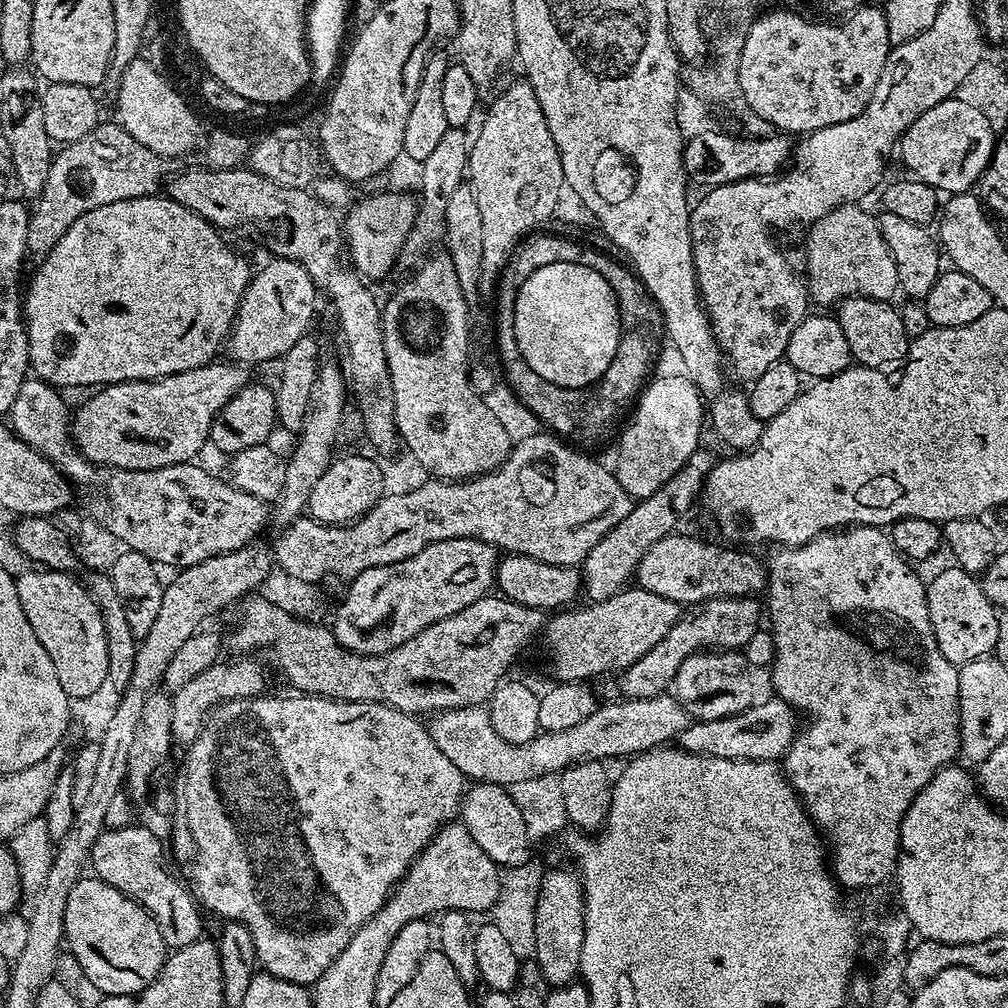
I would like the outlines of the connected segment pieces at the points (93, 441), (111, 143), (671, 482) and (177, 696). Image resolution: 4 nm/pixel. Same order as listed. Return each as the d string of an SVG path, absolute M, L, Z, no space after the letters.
M213 362L211 364L203 364L200 368L194 370L182 370L178 374L170 374L163 376L157 380L123 380L117 384L105 384L96 392L80 409L75 409L74 415L70 420L70 431L72 439L80 453L92 464L98 464L105 468L121 468L122 470L154 470L162 466L174 466L175 464L187 464L195 461L204 443L210 440L212 424L216 420L216 416L222 410L222 406L226 404L238 392L250 383L248 376L249 369L243 364L235 362L227 362L228 364L220 364L221 362Z
M97 123L96 128L90 130L90 134L82 134L82 138L78 138L77 141L65 143L53 155L52 165L46 174L44 189L39 196L35 197L33 204L36 205L31 205L28 213L28 252L31 255L43 257L79 216L98 206L110 206L110 202L157 195L159 188L156 187L159 184L161 187L162 181L169 175L169 161L165 157L152 153L146 146L142 146L142 143L135 141L119 123L104 123Z
M701 446L696 449L694 454L690 454L688 461L666 483L658 486L658 490L654 490L654 494L650 494L645 500L636 500L630 514L626 514L626 518L622 518L622 522L618 522L618 526L610 529L602 538L602 542L598 542L598 546L594 546L594 550L590 550L590 554L586 554L582 565L582 588L585 593L588 591L587 599L589 601L605 600L607 596L612 596L615 592L621 591L635 577L636 566L642 560L642 554L650 546L654 546L654 542L658 542L664 536L677 531L676 523L679 522L680 515L691 506L696 496L698 498L703 493L704 482L716 464L717 457L711 456L706 448Z
M237 656L223 664L217 662L206 670L190 678L185 686L173 691L171 708L171 734L173 741L181 746L192 744L200 733L205 717L217 706L227 700L239 697L259 696L263 693L264 672L261 666L250 656Z

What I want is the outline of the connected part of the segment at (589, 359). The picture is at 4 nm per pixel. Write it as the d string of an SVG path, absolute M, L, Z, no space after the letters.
M553 259L550 262L550 266L542 266L538 270L534 270L528 275L526 282L522 282L522 286L516 292L516 301L514 302L514 338L516 339L516 350L519 359L524 360L526 366L530 370L534 370L534 374L538 374L538 378L546 378L546 382L550 382L554 386L562 386L563 388L588 388L595 380L600 380L602 374L606 374L608 368L613 367L617 363L616 355L622 352L620 307L610 282L606 282L606 278L602 278L602 274L598 274L598 270L590 270L590 266L582 266L572 260L558 262Z

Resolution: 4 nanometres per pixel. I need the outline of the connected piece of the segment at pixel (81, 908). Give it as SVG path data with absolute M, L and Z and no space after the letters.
M82 878L70 890L64 940L85 978L104 996L135 997L158 979L166 959L164 939L149 912L122 890L95 878Z

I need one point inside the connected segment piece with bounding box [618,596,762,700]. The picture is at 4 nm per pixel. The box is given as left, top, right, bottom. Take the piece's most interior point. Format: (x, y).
(727, 622)

